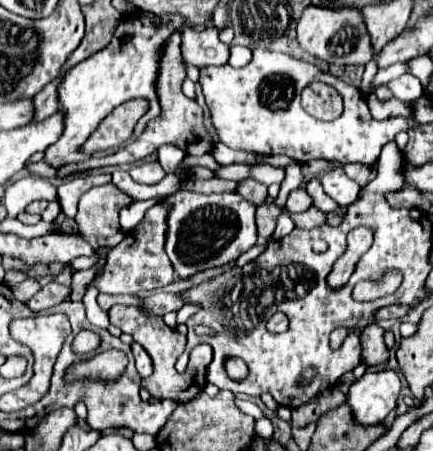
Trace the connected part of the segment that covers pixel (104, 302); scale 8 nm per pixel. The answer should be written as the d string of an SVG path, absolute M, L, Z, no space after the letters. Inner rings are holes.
M99 294L97 296L97 304L101 306L101 310L109 310L115 304L139 304L145 298L137 298L137 296L113 296L113 294Z

